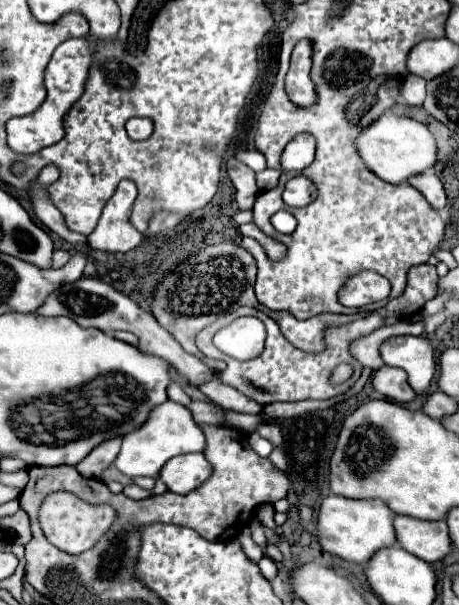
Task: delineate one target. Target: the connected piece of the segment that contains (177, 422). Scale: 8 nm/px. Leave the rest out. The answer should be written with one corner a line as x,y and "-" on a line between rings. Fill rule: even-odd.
165,401
163,405
153,409
143,427
123,437
121,453
113,465
127,477
137,477
137,475
155,477
171,457
181,453
201,453
203,449
205,449
205,435
201,427
195,423
191,411
181,403

